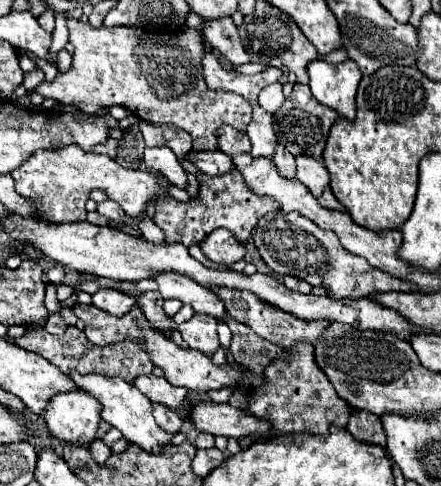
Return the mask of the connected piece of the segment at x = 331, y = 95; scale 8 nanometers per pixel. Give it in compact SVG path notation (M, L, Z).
M316 58L308 66L308 74L314 98L352 122L356 116L356 90L362 80L358 66L350 60L342 64L328 64Z

